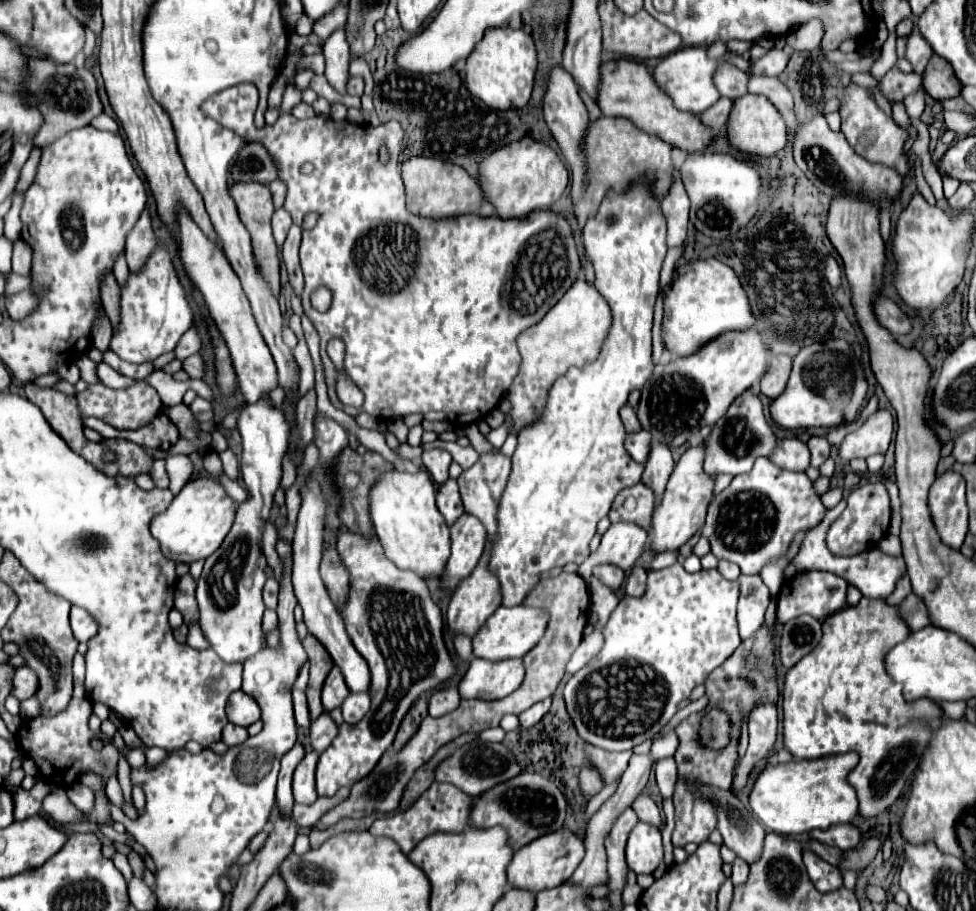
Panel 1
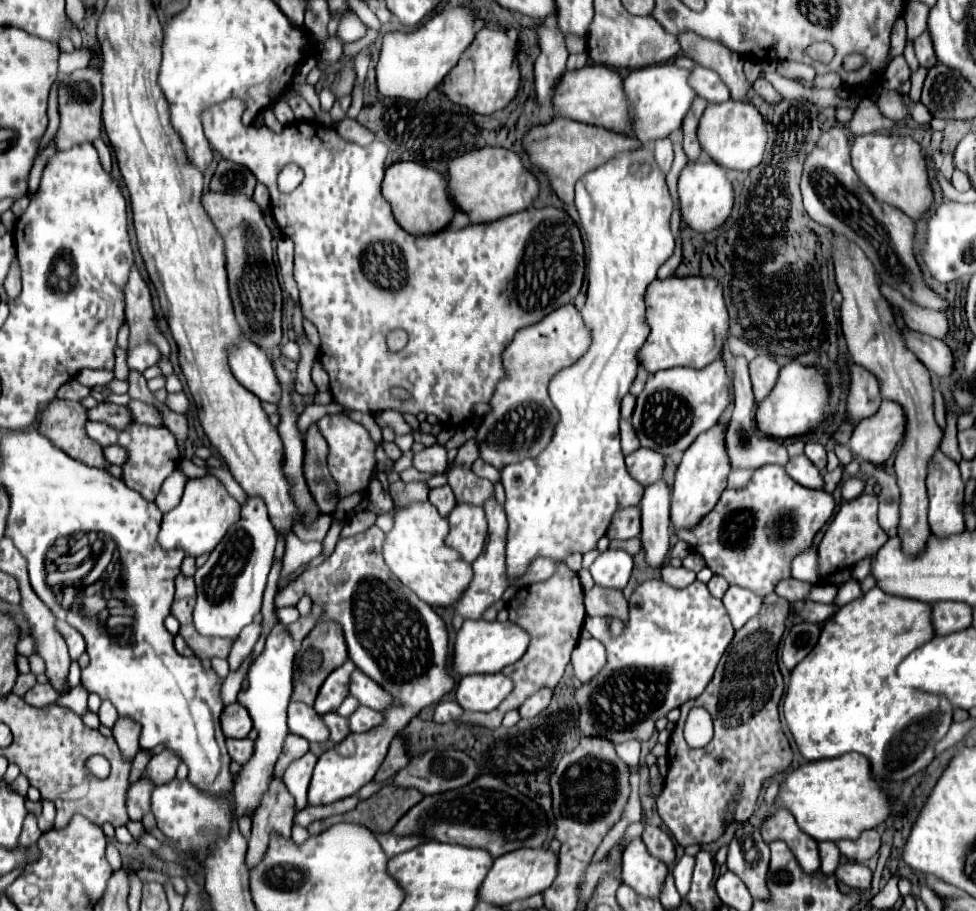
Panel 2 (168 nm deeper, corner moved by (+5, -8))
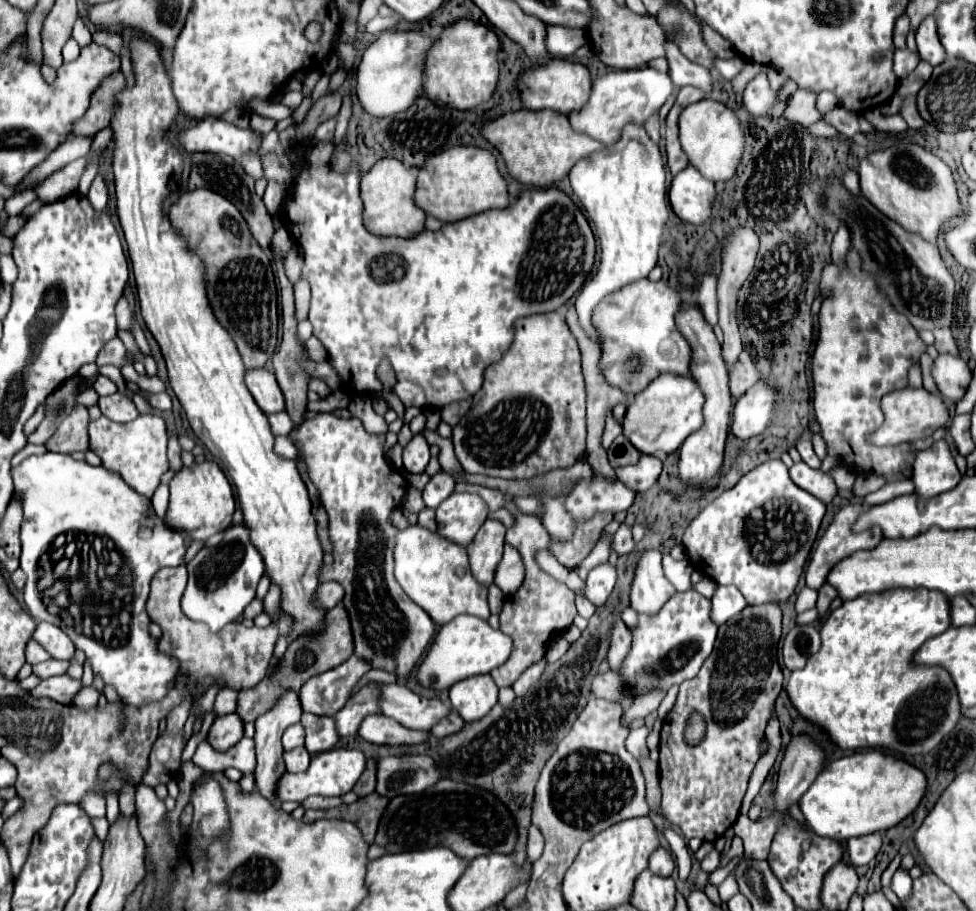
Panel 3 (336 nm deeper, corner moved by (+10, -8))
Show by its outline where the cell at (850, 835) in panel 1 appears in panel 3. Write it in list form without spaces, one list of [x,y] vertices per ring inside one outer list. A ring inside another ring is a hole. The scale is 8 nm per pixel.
[[[867,834],[859,838],[847,840],[847,856],[853,866],[863,866],[871,862],[881,848],[881,836],[879,834]]]

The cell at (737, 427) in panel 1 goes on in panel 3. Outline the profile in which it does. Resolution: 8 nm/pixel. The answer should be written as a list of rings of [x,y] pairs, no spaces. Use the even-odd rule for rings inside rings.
[[[739,228],[729,236],[729,242],[723,250],[723,270],[721,270],[719,284],[717,284],[717,296],[719,296],[719,326],[723,328],[723,334],[725,334],[723,360],[727,366],[733,366],[739,358],[739,352],[743,352],[743,344],[741,344],[741,336],[739,336],[737,320],[735,320],[735,300],[737,300],[737,290],[743,286],[749,272],[753,270],[757,248],[759,248],[757,234],[749,228]]]

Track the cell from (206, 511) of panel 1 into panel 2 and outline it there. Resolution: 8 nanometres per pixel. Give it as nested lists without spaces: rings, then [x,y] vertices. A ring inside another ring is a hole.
[[[212,476],[190,478],[184,488],[184,496],[176,508],[164,514],[162,530],[158,534],[158,542],[162,548],[182,548],[190,556],[200,556],[204,552],[212,552],[216,544],[224,538],[228,528],[240,520],[240,504],[228,494],[224,484]]]

